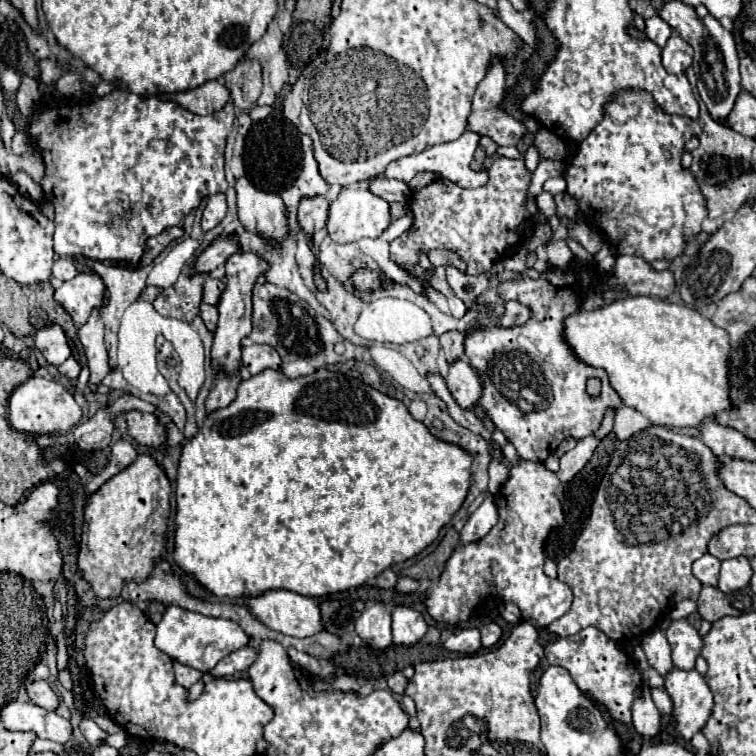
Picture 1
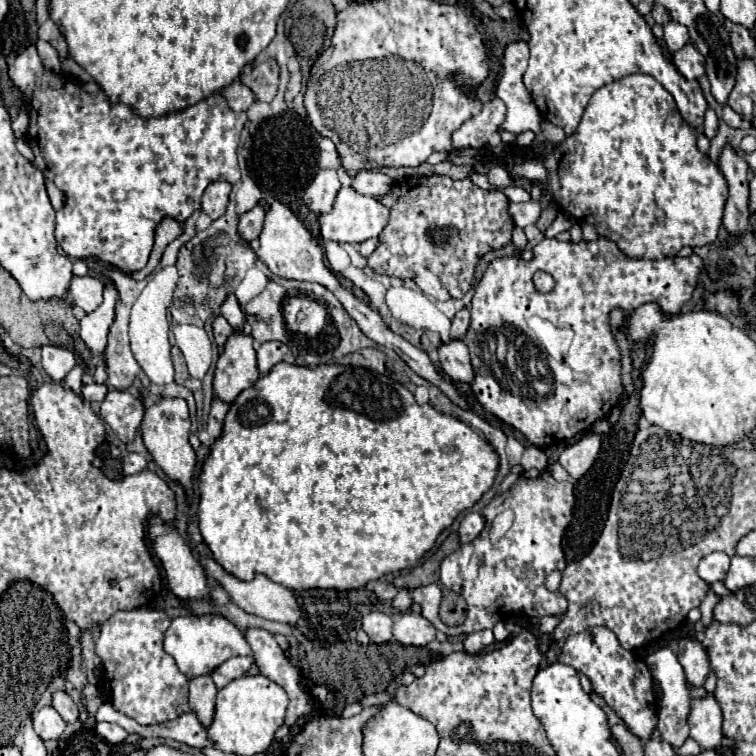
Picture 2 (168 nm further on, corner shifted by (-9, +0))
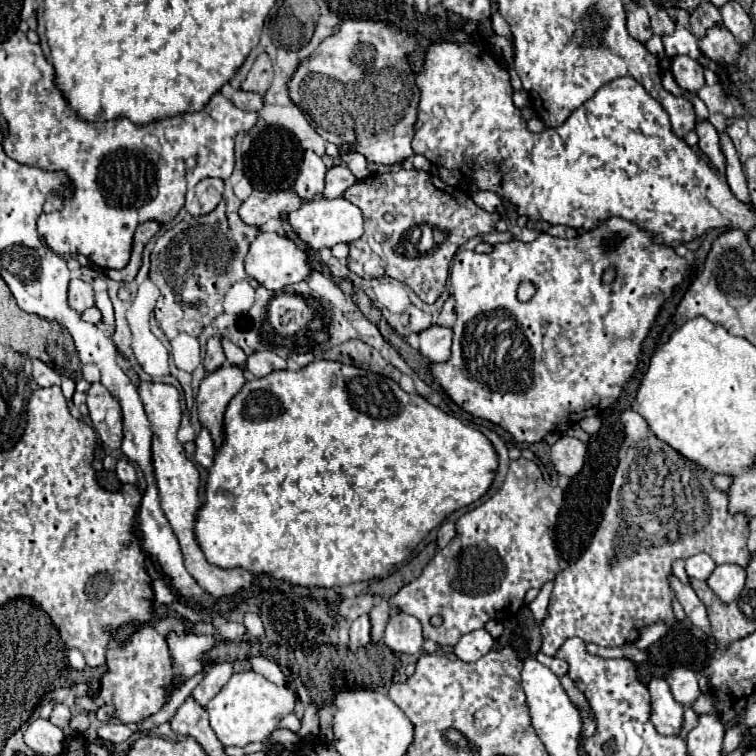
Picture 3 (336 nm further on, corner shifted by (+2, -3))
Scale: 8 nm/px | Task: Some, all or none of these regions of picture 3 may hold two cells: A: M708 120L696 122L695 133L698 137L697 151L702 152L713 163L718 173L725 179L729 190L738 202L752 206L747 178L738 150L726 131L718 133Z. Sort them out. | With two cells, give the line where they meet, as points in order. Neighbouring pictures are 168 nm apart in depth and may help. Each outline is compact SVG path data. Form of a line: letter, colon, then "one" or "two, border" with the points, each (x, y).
A: two, border (718, 133), (717, 145), (724, 156), (725, 162), (723, 176)

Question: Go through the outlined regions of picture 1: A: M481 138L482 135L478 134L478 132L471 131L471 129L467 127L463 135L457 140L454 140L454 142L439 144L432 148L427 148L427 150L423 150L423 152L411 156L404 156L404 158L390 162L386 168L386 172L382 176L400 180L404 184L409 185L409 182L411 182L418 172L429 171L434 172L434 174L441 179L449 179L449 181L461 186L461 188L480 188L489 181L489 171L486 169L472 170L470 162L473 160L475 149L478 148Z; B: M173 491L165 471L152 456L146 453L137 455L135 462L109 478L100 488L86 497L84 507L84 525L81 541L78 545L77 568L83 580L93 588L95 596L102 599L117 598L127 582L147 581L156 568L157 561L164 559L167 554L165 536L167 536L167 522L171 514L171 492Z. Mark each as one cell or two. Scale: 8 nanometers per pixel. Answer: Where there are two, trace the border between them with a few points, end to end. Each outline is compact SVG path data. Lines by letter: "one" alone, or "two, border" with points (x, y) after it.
A: one
B: one

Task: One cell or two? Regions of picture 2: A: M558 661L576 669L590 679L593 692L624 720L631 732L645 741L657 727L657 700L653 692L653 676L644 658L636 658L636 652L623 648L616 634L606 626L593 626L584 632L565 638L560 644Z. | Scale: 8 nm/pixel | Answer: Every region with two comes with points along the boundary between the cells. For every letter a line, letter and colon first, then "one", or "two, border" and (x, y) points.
A: one

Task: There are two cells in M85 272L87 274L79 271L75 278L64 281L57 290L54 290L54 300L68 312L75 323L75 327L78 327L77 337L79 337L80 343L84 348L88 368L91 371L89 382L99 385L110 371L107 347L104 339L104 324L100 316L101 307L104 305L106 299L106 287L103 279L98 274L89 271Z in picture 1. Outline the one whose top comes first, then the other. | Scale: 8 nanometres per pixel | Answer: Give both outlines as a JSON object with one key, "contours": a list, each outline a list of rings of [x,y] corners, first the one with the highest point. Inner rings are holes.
{"contours":[[[[79,271],[72,280],[66,280],[54,290],[54,300],[71,316],[75,327],[87,322],[94,308],[102,307],[106,299],[106,287],[98,274]]],[[[94,308],[85,324],[78,327],[77,337],[87,356],[88,368],[91,371],[89,382],[99,385],[110,371],[108,353],[104,339],[104,327],[101,321],[101,308]]]]}

